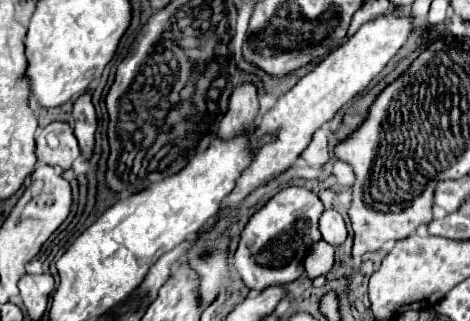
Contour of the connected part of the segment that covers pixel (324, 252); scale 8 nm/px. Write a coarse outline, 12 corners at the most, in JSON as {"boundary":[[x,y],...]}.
{"boundary":[[318,241],[306,261],[310,279],[334,267],[334,247]]}

